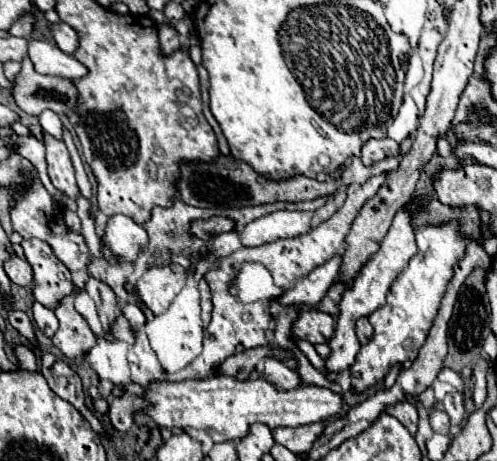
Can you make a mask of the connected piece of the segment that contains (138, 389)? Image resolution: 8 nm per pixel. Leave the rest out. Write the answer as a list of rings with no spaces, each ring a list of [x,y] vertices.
[[[124,384],[124,390],[126,394],[122,398],[108,398],[108,422],[112,424],[114,430],[118,432],[126,432],[130,430],[132,426],[132,416],[142,408],[146,406],[146,402],[142,400],[140,394],[144,394],[144,388],[140,384]]]

